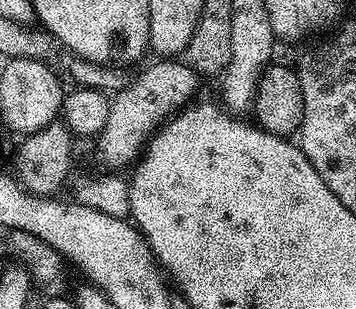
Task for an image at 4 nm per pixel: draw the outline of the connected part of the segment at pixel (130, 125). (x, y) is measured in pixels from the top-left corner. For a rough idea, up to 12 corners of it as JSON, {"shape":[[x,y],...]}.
{"shape":[[158,59],[109,104],[96,139],[106,164],[130,165],[183,110],[200,77]]}

